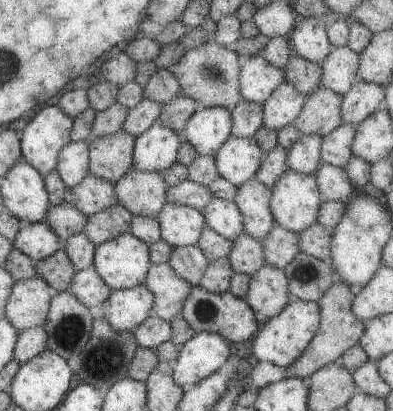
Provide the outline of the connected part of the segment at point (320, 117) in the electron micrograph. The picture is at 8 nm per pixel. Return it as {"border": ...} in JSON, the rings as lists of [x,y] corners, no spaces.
{"border":[[[318,87],[304,97],[303,107],[290,125],[301,134],[314,134],[321,138],[342,124],[339,107],[341,97],[333,91]]]}

